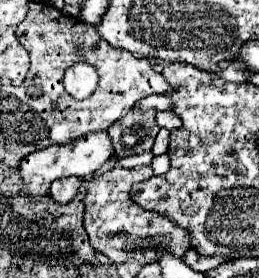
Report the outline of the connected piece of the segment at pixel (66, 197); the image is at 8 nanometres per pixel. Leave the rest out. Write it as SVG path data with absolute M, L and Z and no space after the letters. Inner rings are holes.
M67 177L67 179L57 179L55 183L51 183L51 191L49 193L59 205L65 205L77 195L79 187L81 187L81 179Z

